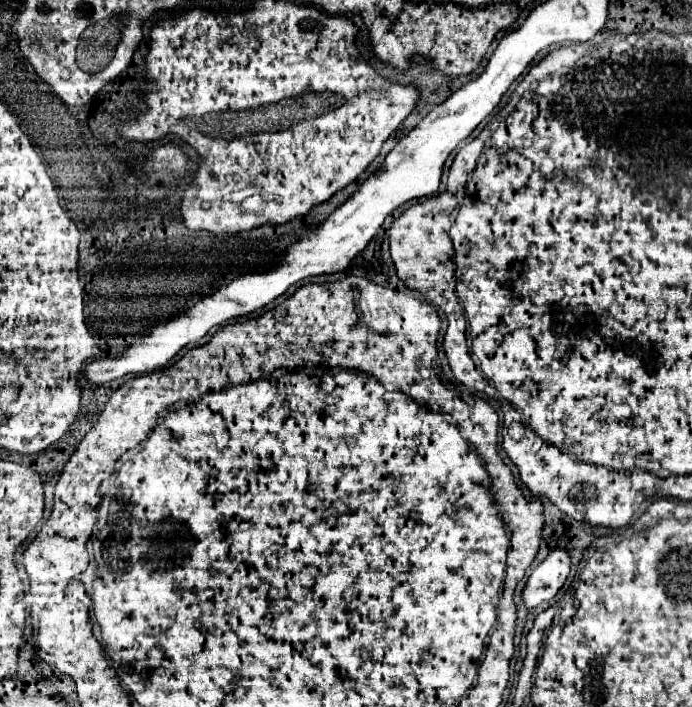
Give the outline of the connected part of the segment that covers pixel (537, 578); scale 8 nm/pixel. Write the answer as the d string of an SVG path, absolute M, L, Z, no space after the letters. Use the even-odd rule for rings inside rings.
M555 548L549 552L549 556L533 570L523 588L521 598L527 610L533 610L545 600L551 600L559 592L569 574L569 564L569 556L563 548Z

